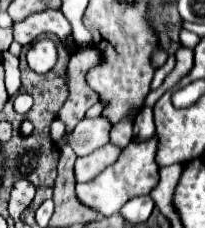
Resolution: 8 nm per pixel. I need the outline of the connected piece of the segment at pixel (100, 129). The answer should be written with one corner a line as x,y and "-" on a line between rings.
101,115
95,119
81,119
67,141
73,147
73,151
81,157
107,145
109,131
111,131
111,123

